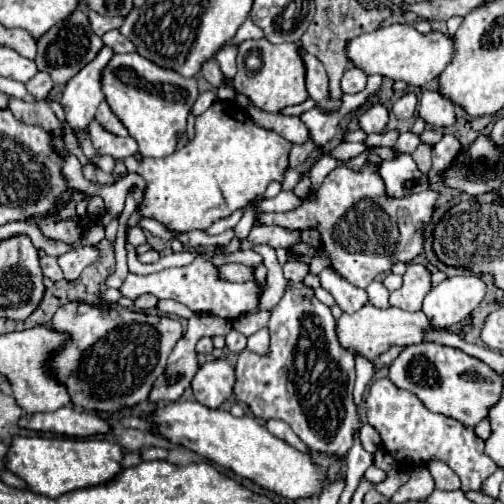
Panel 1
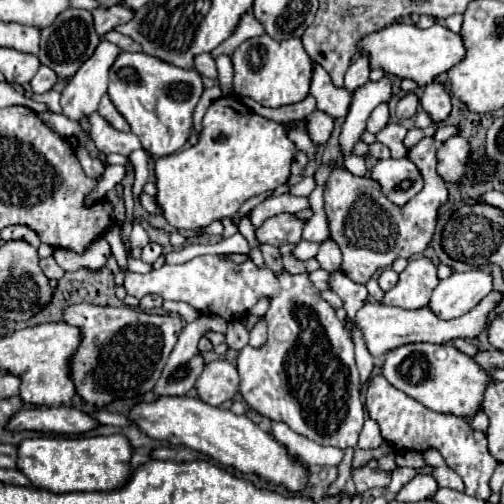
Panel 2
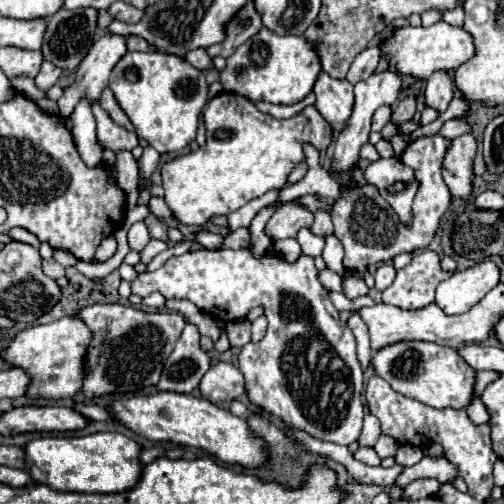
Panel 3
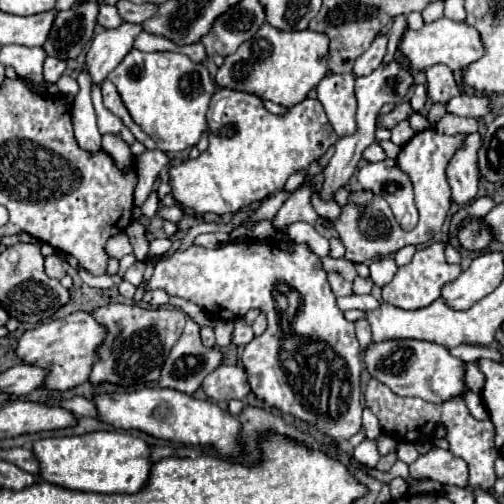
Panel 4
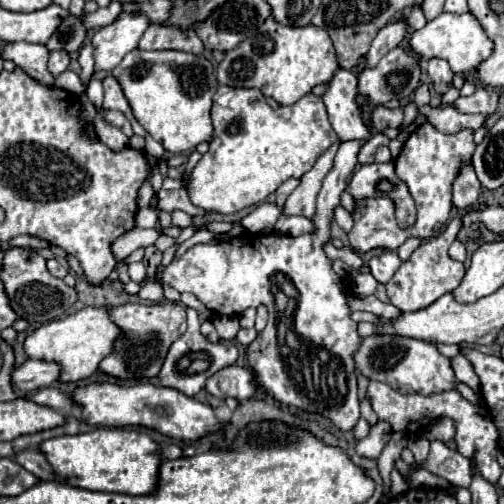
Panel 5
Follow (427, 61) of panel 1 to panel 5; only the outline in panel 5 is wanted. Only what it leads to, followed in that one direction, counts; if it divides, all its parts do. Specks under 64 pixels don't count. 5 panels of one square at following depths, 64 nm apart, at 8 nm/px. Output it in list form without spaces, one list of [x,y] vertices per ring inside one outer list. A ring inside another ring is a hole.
[[[440,14],[438,18],[430,20],[422,30],[416,30],[410,36],[410,46],[418,54],[418,58],[444,58],[448,60],[450,68],[456,74],[468,72],[478,68],[480,60],[486,60],[492,54],[492,40],[488,40],[484,28],[480,28],[480,22],[470,14]]]

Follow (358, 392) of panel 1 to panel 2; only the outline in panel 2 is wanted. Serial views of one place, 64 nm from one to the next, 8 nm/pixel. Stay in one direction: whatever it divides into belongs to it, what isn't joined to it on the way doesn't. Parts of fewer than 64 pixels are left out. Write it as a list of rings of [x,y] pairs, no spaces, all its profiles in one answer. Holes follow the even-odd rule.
[[[352,330],[352,338],[356,344],[356,366],[360,370],[360,380],[364,384],[370,378],[370,372],[374,368],[374,356],[368,352],[364,344],[364,336],[360,336],[360,330]]]

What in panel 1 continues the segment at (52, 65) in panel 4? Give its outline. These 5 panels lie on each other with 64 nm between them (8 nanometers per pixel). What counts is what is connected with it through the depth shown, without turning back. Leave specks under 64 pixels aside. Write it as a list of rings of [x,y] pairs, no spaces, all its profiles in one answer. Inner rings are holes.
[[[38,72],[32,80],[28,80],[26,82],[26,88],[28,88],[28,92],[32,92],[38,100],[46,100],[48,98],[48,94],[50,94],[50,90],[52,90],[52,78],[48,76],[48,72]]]

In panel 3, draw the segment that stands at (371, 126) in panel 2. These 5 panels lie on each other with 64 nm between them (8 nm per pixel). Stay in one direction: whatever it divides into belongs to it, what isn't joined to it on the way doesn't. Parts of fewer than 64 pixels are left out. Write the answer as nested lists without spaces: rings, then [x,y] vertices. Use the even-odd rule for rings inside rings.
[[[390,106],[388,108],[378,108],[376,112],[374,112],[374,118],[372,118],[372,130],[376,130],[376,132],[380,132],[388,122],[390,122],[390,114],[392,114],[392,110],[390,110]]]

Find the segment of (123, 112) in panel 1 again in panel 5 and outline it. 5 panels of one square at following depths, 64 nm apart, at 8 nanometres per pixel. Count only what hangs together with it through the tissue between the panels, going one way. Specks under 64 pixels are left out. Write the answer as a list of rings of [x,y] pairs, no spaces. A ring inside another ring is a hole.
[[[132,50],[130,54],[124,56],[124,60],[112,70],[112,76],[116,76],[122,84],[122,90],[132,106],[134,118],[138,124],[156,140],[164,146],[166,152],[170,154],[180,154],[186,152],[188,148],[196,148],[200,142],[212,142],[212,96],[218,90],[218,80],[214,66],[208,58],[194,56],[190,52],[180,52],[180,50]]]

